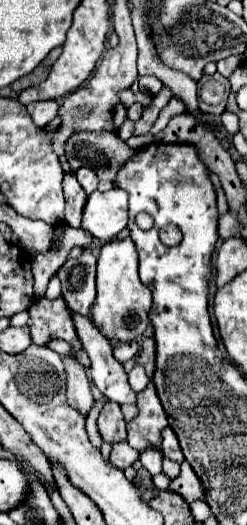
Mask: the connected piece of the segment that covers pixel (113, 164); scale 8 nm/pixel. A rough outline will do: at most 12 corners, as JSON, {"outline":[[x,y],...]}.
{"outline":[[76,133],[66,143],[72,169],[116,181],[140,149],[116,133]]}

